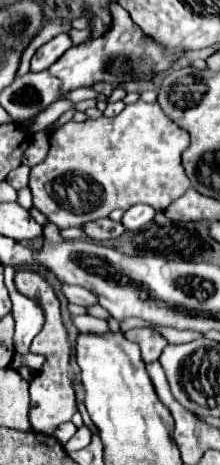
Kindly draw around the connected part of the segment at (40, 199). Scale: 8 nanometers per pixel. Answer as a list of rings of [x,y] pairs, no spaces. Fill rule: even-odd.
[[[137,101],[133,105],[125,105],[125,109],[113,117],[113,119],[107,119],[107,117],[99,117],[99,119],[87,119],[83,123],[77,123],[77,121],[69,121],[65,123],[63,127],[59,127],[51,137],[49,137],[49,153],[45,157],[43,163],[35,165],[31,169],[31,177],[29,177],[29,189],[33,193],[33,205],[51,221],[55,223],[59,229],[65,229],[65,227],[83,227],[85,223],[89,221],[97,221],[97,219],[103,219],[107,217],[113,209],[123,209],[127,211],[129,207],[137,205],[137,203],[145,203],[145,205],[151,205],[155,211],[165,211],[175,199],[179,199],[189,187],[189,179],[181,167],[181,153],[189,147],[189,133],[181,127],[177,127],[163,111],[157,103],[143,103],[143,101]]]

